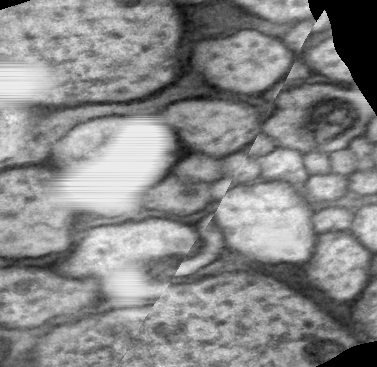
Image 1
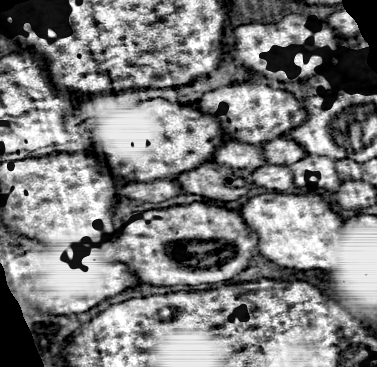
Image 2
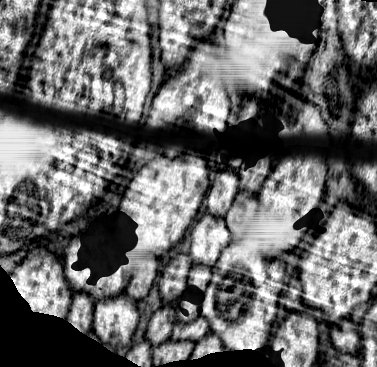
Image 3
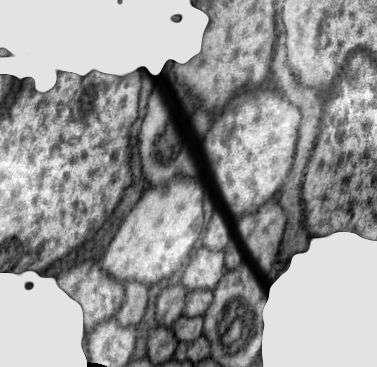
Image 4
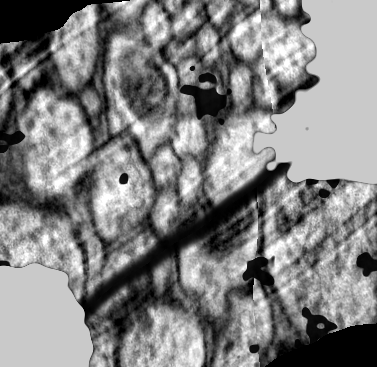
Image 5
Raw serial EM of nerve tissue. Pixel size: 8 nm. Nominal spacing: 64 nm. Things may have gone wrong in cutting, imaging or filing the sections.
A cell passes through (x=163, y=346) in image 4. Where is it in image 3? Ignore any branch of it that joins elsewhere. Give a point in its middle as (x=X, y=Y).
(x=160, y=328)

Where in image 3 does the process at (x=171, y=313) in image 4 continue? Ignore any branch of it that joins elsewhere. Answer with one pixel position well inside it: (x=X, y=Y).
(x=174, y=280)

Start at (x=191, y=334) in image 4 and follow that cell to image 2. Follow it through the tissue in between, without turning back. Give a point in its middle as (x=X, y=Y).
(x=375, y=171)

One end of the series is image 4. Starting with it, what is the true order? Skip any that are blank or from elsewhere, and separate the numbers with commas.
4, 1, 2, 5, 3

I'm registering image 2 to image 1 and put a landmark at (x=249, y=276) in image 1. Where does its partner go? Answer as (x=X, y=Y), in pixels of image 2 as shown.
(x=284, y=281)

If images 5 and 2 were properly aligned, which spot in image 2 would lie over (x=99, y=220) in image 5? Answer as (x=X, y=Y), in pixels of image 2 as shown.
(x=217, y=96)

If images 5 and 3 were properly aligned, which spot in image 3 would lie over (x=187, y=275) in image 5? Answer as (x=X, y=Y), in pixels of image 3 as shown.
(x=220, y=116)

